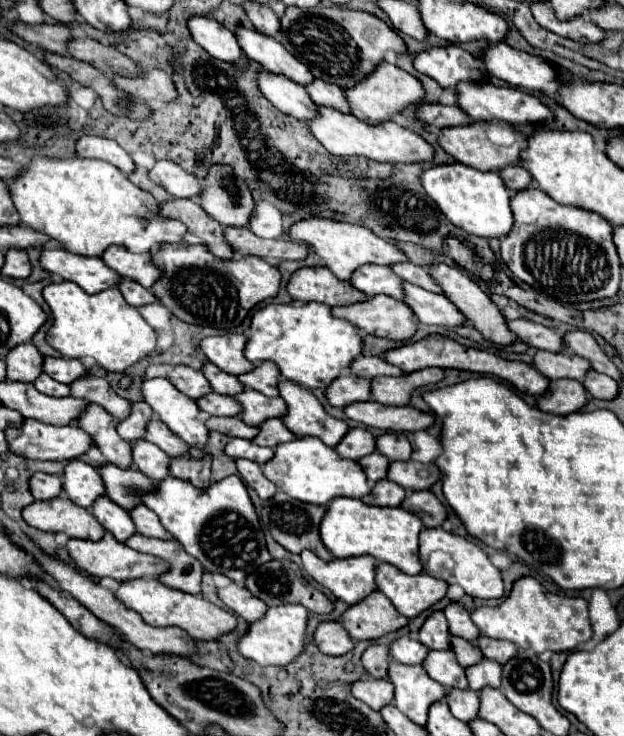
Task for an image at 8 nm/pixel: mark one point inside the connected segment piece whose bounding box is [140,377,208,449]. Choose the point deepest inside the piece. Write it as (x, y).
(179, 412)

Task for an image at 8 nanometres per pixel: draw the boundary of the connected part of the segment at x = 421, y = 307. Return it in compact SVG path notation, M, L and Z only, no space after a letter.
M402 283L404 301L414 311L414 315L426 325L442 325L442 327L458 327L466 323L466 317L444 297L432 291L426 291L412 283Z

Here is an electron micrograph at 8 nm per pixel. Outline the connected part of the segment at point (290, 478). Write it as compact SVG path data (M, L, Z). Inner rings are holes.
M298 437L294 441L280 443L274 457L262 465L262 473L292 499L312 505L328 505L330 499L338 495L360 499L372 489L362 467L356 461L342 459L336 449L326 447L320 439L314 437Z

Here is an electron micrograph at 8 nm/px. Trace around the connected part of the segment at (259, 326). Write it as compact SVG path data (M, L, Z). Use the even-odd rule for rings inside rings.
M310 301L302 307L266 305L252 315L250 339L244 347L246 359L252 363L274 361L282 377L310 389L324 389L336 379L352 359L362 355L362 337L356 335L354 325L330 315L330 307Z

